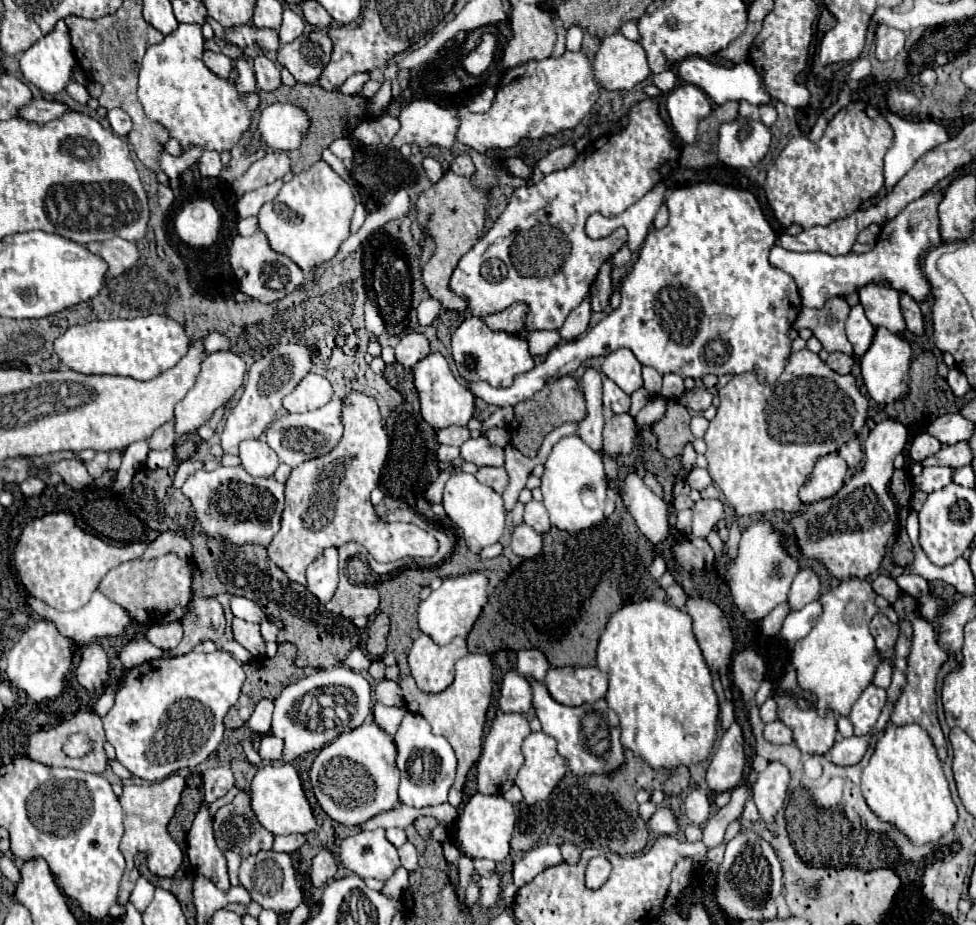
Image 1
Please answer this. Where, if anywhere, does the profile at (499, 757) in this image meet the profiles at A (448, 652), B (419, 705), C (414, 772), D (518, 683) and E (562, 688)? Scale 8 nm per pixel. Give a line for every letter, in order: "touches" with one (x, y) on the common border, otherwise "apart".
A: apart
B: touches (481, 750)
C: apart
D: touches (512, 712)
E: apart

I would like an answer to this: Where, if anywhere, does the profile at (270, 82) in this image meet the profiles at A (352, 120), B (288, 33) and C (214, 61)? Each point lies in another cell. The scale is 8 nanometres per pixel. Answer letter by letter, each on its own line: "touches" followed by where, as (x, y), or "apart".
A: touches (269, 91)
B: apart
C: apart

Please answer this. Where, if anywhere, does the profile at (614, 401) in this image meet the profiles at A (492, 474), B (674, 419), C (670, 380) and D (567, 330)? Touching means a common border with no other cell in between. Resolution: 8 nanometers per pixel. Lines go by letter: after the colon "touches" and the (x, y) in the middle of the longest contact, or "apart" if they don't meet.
A: apart
B: apart
C: apart
D: apart

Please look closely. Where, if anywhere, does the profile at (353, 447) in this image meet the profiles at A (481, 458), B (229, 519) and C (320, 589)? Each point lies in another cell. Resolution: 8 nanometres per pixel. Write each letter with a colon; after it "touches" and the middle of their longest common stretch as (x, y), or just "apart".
A: apart
B: touches (280, 517)
C: touches (314, 561)

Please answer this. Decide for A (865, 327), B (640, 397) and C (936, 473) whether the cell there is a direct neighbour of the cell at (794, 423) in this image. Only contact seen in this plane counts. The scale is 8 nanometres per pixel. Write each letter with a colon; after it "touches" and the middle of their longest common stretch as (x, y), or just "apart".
A: apart
B: apart
C: apart

